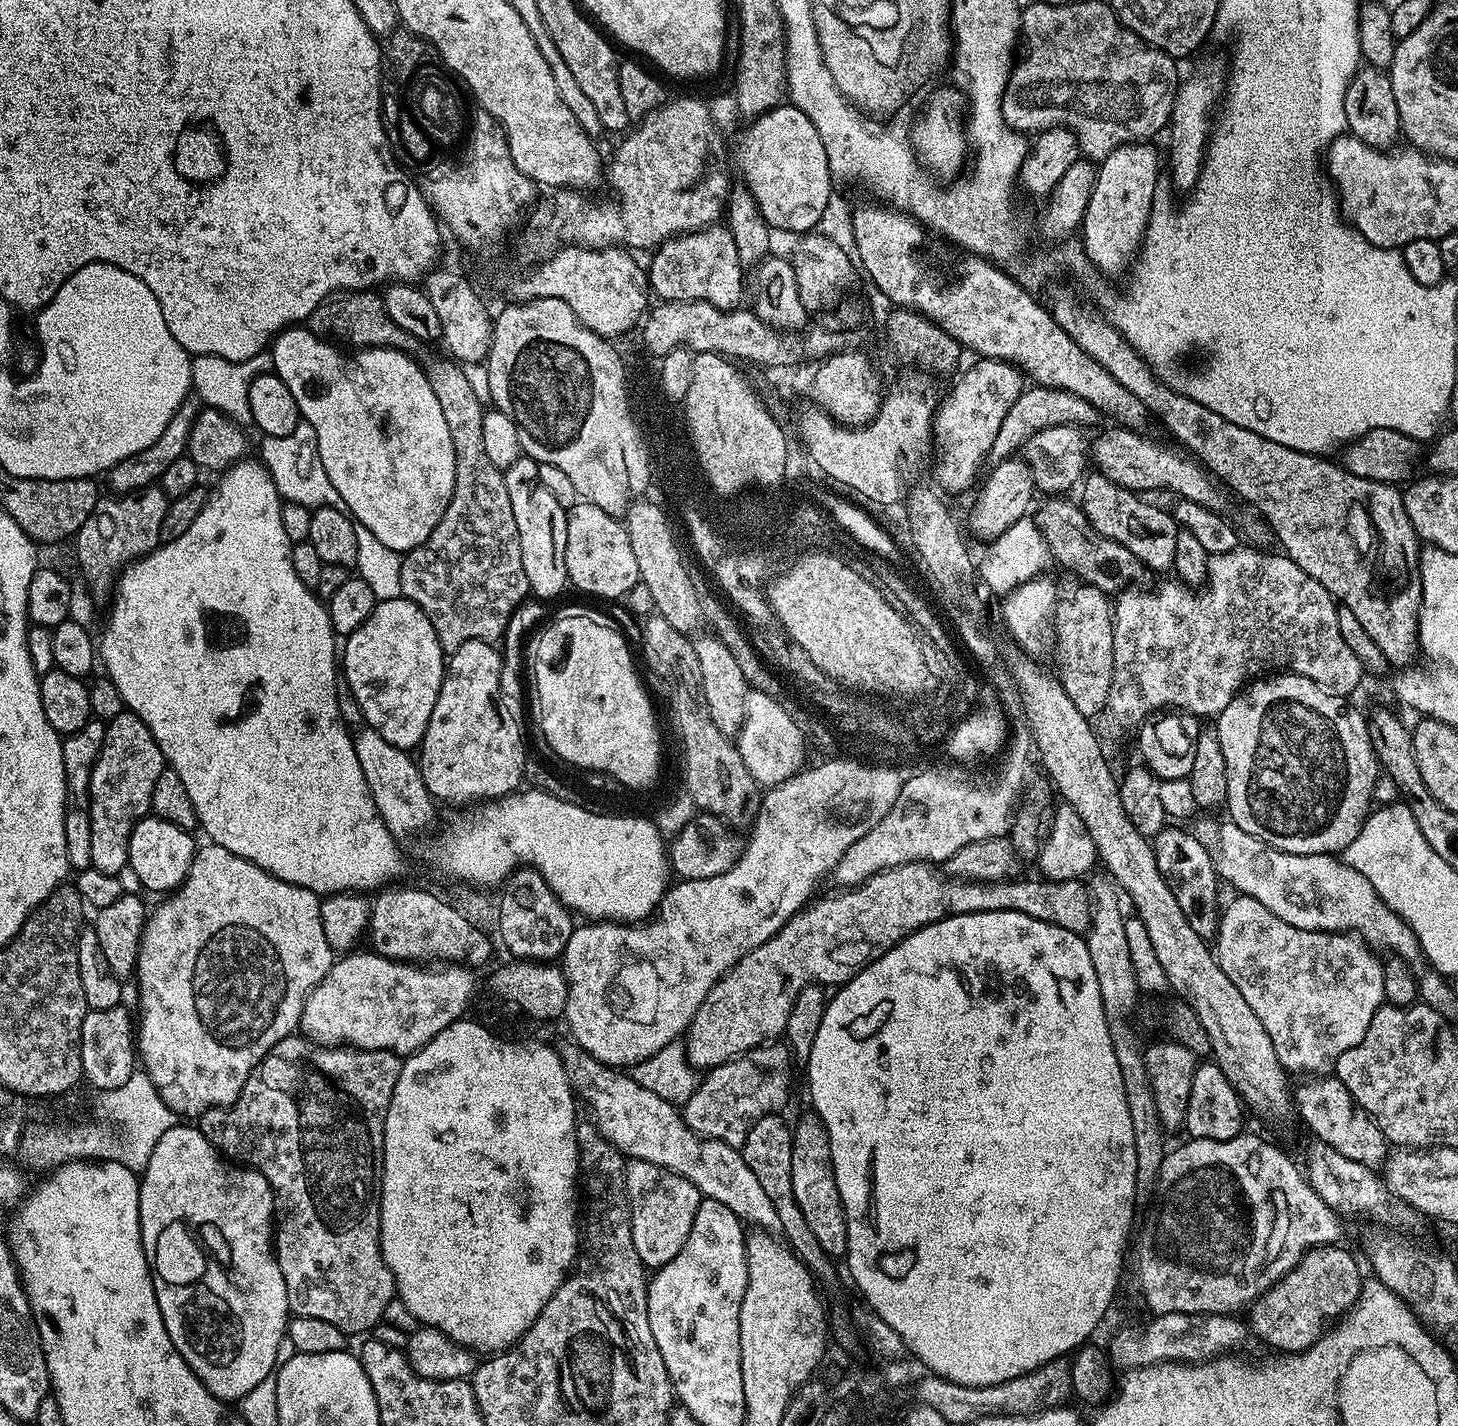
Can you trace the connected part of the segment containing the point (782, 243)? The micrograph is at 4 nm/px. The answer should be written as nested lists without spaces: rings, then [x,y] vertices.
[[[774,228],[770,234],[770,254],[789,261],[798,281],[798,294],[810,314],[827,311],[837,305],[844,287],[851,284],[856,264],[853,257],[830,237],[819,232],[784,231]]]

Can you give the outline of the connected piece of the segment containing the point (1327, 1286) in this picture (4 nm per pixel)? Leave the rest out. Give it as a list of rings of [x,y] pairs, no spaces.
[[[1339,1243],[1321,1244],[1304,1253],[1294,1270],[1287,1272],[1252,1305],[1246,1320],[1253,1337],[1257,1336],[1262,1343],[1277,1348],[1275,1351],[1280,1354],[1304,1352],[1324,1339],[1328,1320],[1339,1321],[1360,1297],[1360,1264],[1340,1247]]]

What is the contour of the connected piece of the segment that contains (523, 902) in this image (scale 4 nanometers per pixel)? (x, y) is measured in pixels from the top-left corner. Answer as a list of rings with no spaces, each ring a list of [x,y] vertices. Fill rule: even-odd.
[[[521,866],[510,873],[500,892],[500,940],[516,960],[556,962],[563,957],[566,942],[574,927],[573,913],[550,890],[546,878],[531,866]]]

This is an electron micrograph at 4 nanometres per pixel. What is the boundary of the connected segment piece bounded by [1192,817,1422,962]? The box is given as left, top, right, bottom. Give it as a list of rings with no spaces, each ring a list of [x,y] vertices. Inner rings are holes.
[[[1199,817],[1192,826],[1192,833],[1206,848],[1217,877],[1223,882],[1228,882],[1239,895],[1254,898],[1261,902],[1266,910],[1270,910],[1282,922],[1294,926],[1295,929],[1310,930],[1311,932],[1342,932],[1345,934],[1356,933],[1371,947],[1386,949],[1405,960],[1412,962],[1414,958],[1421,957],[1420,944],[1416,935],[1410,930],[1408,924],[1392,908],[1386,906],[1370,882],[1358,874],[1345,861],[1335,855],[1296,855],[1271,847],[1253,835],[1246,834],[1241,827],[1231,820],[1220,824],[1212,818]]]

